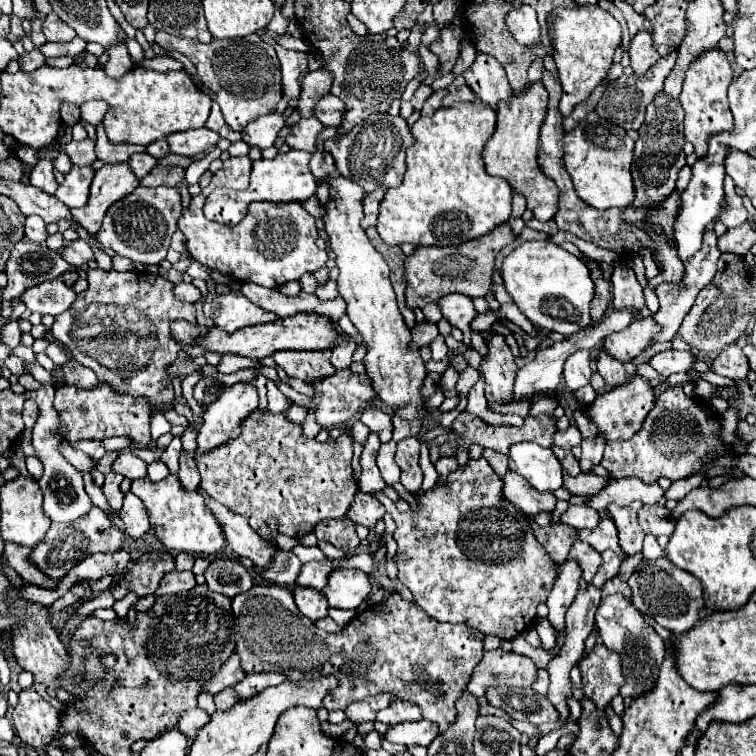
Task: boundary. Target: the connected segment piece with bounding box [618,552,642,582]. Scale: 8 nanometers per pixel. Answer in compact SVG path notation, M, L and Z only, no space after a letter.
M638 552L638 554L634 554L634 556L624 558L624 560L622 560L622 566L620 566L620 574L618 574L618 576L626 582L626 580L630 578L630 574L634 572L634 568L638 566L638 562L640 562L640 560L642 560L642 554L640 554L640 552Z

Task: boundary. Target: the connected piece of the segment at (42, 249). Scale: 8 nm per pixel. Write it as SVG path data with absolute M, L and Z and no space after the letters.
M20 240L14 244L4 268L8 284L2 290L2 300L14 300L28 288L54 280L68 270L72 270L72 266L58 252L46 248L44 244Z

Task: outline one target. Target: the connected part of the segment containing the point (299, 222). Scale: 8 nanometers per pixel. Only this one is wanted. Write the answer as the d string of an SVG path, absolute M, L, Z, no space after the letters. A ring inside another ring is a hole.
M248 156L228 158L212 176L212 182L192 198L190 208L178 220L178 228L186 236L190 256L202 266L228 274L238 282L254 282L266 288L278 288L288 280L300 280L302 274L316 272L318 268L326 266L328 252L314 244L318 238L314 216L310 216L300 202L250 202L246 216L236 226L206 220L202 208L212 188L224 186L232 190L244 190L249 185L251 168L252 160Z

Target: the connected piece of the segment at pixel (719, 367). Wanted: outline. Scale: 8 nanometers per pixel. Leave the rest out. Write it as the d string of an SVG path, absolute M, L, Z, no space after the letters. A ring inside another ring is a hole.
M730 344L710 362L710 370L726 378L740 380L740 378L746 378L750 366L748 366L748 358L742 352L742 348L736 344Z

